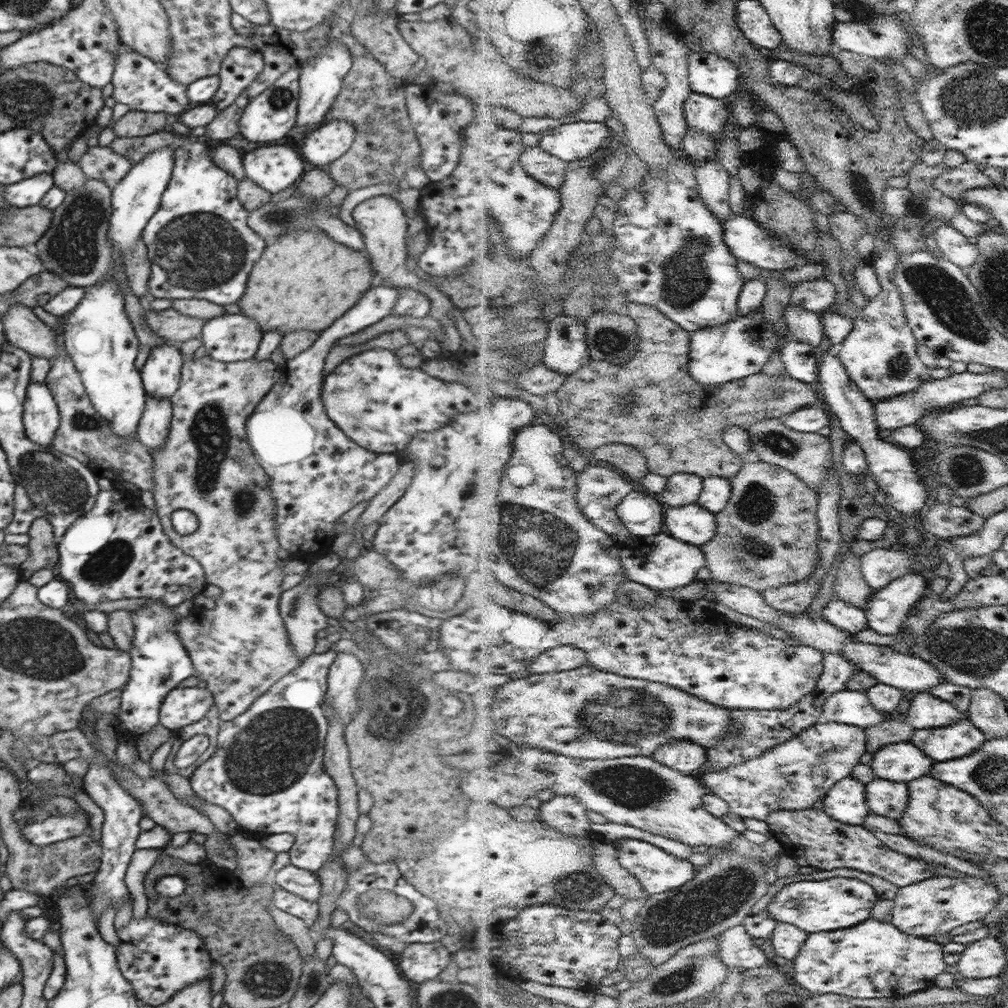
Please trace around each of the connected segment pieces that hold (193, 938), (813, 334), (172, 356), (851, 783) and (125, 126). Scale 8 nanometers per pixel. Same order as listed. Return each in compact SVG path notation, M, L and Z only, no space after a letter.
M133 918L126 927L116 930L120 939L120 945L116 948L117 963L124 978L135 990L138 1000L157 1007L164 1004L170 997L173 997L181 988L189 987L202 979L210 979L211 962L210 953L204 946L204 939L200 934L200 929L191 928L190 930L180 928L178 925L158 922L154 918Z
M790 304L790 307L786 309L786 319L784 320L788 325L791 340L801 340L812 344L819 352L830 345L824 320L820 313L814 313Z
M162 343L152 347L141 369L141 379L147 396L170 399L180 384L184 359L179 345Z
M853 774L842 780L826 796L824 810L836 820L853 825L865 825L872 812L868 802L867 784Z
M130 109L124 116L112 123L116 137L136 138L162 131L167 113L142 112Z

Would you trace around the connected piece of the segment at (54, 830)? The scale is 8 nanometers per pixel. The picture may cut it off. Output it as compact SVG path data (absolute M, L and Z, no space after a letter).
M87 813L75 815L50 815L42 822L22 825L23 839L31 845L48 848L49 844L86 834L89 826Z

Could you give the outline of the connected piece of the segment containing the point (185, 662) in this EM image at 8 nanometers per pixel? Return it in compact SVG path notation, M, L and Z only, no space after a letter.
M149 598L144 600L144 607L131 612L132 624L135 631L133 634L132 649L128 652L130 664L130 677L126 686L121 690L121 704L119 706L118 719L121 730L132 735L142 735L150 732L160 724L159 708L165 697L174 689L180 686L180 682L186 678L195 676L194 666L188 656L188 652L182 648L182 641L179 639L175 624L177 618L173 615L173 607L168 606L162 599Z

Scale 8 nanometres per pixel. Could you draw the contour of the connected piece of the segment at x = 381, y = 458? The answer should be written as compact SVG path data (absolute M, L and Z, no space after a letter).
M379 283L370 287L370 290L360 298L360 302L356 302L356 306L345 313L346 316L338 318L332 326L319 333L319 337L310 348L294 358L287 359L286 364L282 366L282 376L270 388L270 392L264 395L260 404L257 404L245 424L246 436L254 457L270 479L270 494L276 503L274 522L278 544L291 555L292 559L306 560L311 564L330 552L334 538L332 530L336 526L336 520L359 502L370 501L375 497L381 488L390 483L390 479L403 463L399 454L374 453L346 438L344 432L336 428L336 423L324 414L324 405L321 401L321 388L326 376L322 373L324 360L334 342L388 317L394 308L398 293L398 287Z

